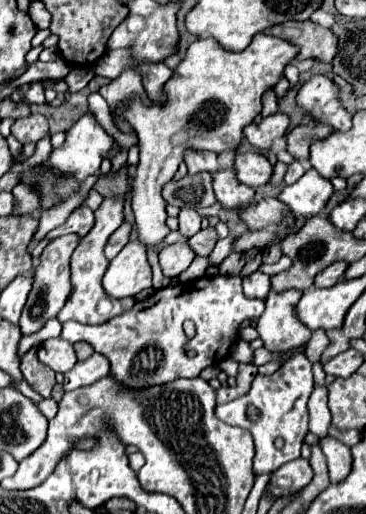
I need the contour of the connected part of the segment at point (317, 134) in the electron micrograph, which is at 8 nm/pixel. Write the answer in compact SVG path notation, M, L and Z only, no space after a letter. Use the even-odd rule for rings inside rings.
M308 120L300 126L296 126L294 130L288 132L286 142L288 142L288 152L296 158L296 160L308 160L308 150L312 146L312 142L316 140L324 140L332 134L332 126L316 122L316 120Z

